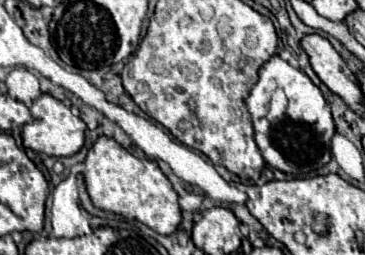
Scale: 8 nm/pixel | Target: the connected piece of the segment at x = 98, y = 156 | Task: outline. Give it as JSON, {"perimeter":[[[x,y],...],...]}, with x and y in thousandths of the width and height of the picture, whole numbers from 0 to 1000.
{"perimeter":[[[274,533],[230,627],[225,682],[247,784],[263,816],[378,863],[433,918],[471,918],[493,886],[499,831],[488,808],[488,761],[477,753],[466,706],[449,690],[427,627],[373,620],[318,549]]]}

